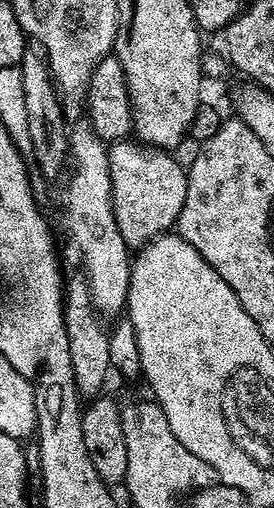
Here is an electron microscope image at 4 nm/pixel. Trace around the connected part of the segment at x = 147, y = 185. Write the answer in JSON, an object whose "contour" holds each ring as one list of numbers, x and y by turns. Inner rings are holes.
{"contour":[[128,138,115,141,108,151,116,224,127,247,136,250,177,223,187,197,188,174,171,153]]}

